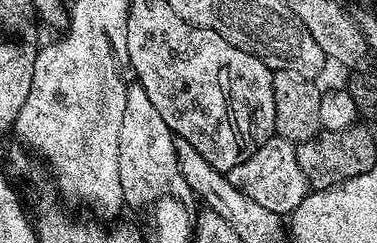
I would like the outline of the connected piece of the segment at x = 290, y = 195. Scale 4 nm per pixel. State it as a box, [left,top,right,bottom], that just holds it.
[227,136,311,216]

